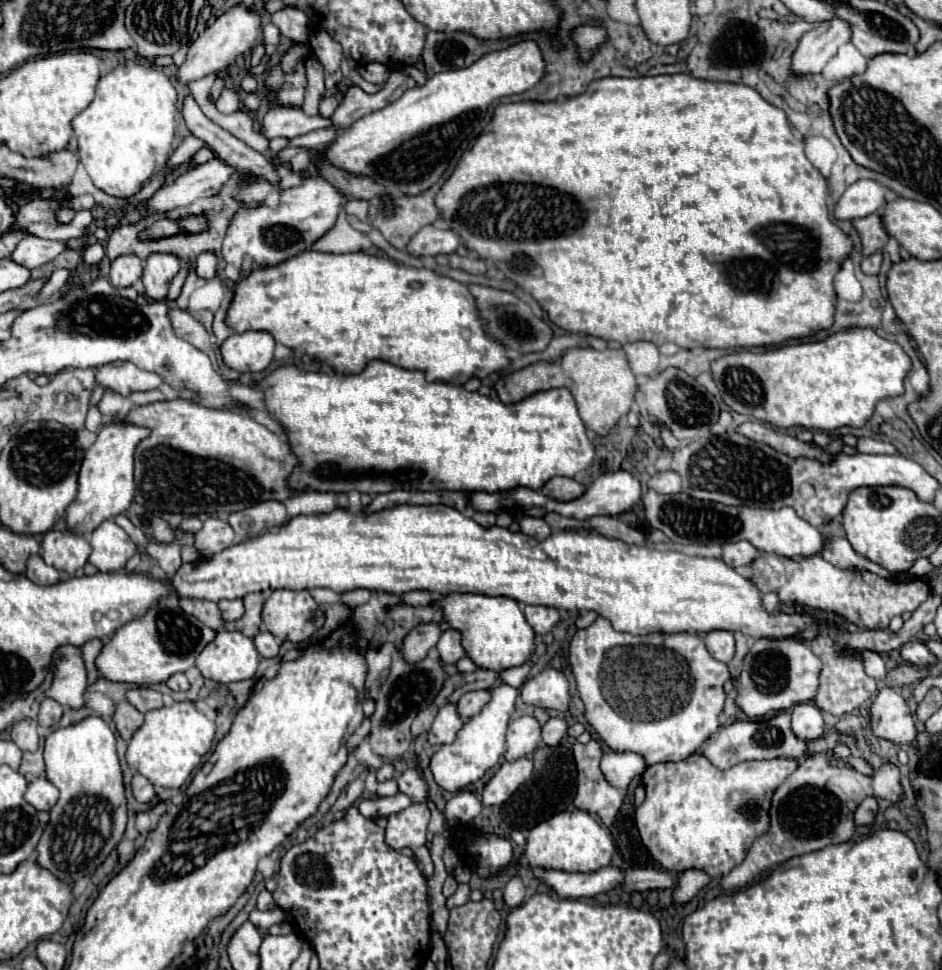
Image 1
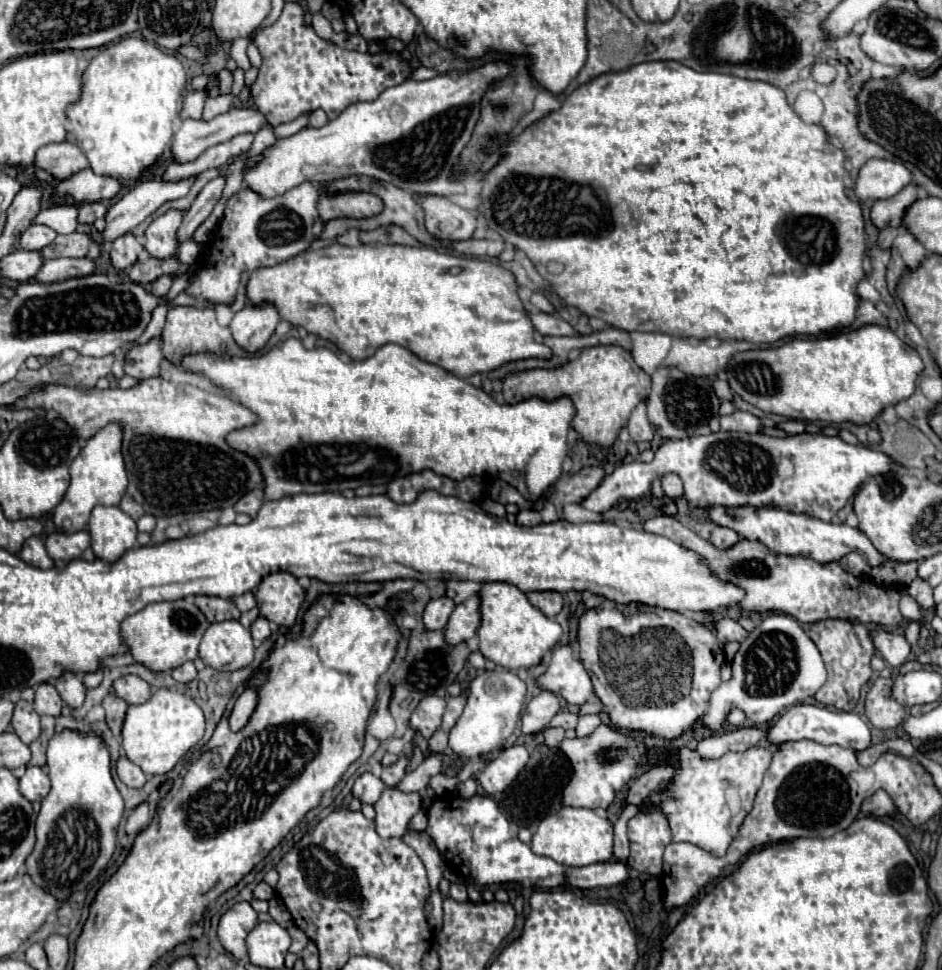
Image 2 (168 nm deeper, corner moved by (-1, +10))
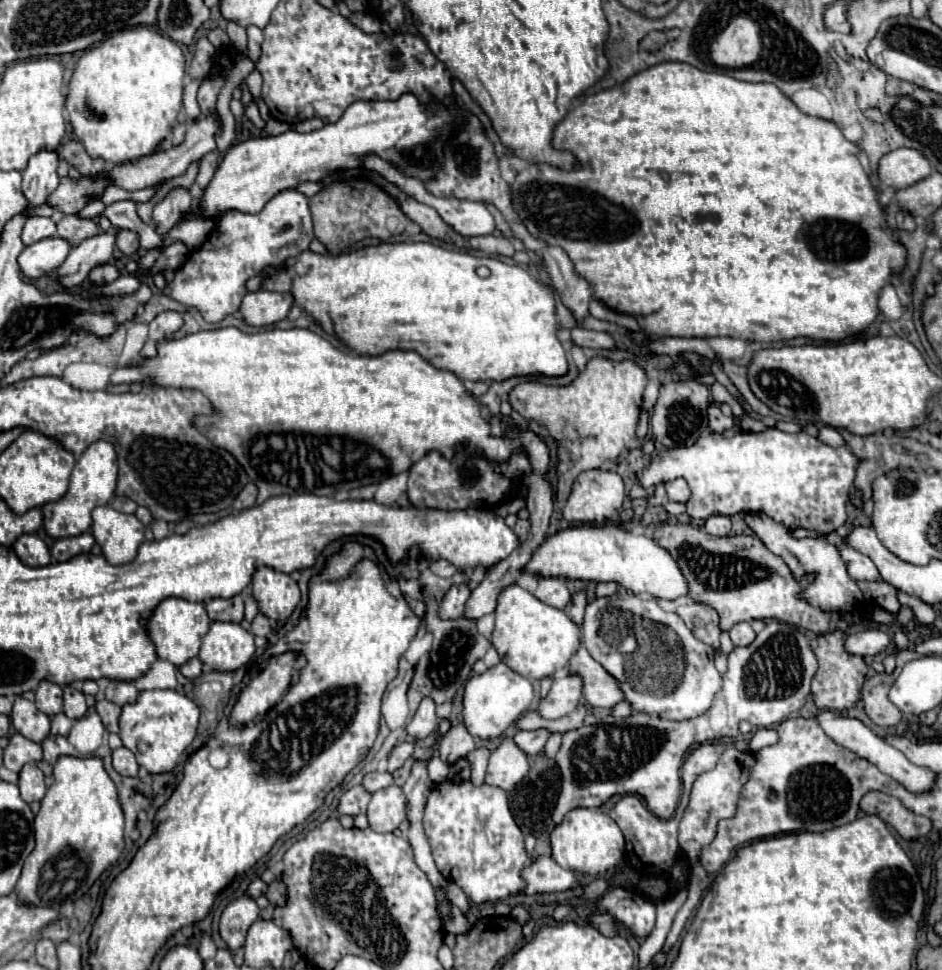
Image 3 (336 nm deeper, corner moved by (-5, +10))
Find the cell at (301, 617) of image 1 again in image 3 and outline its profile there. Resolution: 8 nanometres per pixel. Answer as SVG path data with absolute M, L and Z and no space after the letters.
M259 567L253 573L251 585L259 611L269 619L287 619L301 599L297 583L289 575L269 567Z

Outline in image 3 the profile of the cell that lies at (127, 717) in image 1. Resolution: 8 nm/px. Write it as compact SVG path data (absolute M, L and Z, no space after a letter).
M97 697L95 711L99 713L99 717L101 717L101 721L103 721L103 725L105 725L105 729L109 733L117 733L119 731L119 725L117 725L119 715L121 715L121 707L119 705L107 701L105 697Z

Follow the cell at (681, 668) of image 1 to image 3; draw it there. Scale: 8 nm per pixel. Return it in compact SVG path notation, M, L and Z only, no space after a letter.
M615 593L597 597L587 605L583 619L583 643L589 655L607 669L607 639L619 643L627 635L637 639L637 651L629 655L621 667L619 683L625 699L635 711L657 713L663 719L693 719L703 715L721 689L721 673L715 669L709 653L711 649L697 641L683 619L675 613L663 611L653 597L633 593Z

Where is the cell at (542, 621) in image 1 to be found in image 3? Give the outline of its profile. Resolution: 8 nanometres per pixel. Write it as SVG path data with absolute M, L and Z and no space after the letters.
M543 577L539 581L535 597L557 609L563 609L571 601L571 593L569 593L563 577Z

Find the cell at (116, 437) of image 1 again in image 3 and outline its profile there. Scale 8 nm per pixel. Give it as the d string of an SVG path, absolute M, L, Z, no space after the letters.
M95 441L77 459L67 493L51 503L43 505L43 527L49 537L73 537L81 535L91 527L91 511L97 505L107 505L117 487L117 457L115 449L107 441Z

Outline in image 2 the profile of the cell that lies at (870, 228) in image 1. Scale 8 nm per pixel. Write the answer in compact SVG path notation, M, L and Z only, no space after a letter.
M907 185L897 195L893 195L891 199L875 201L871 207L873 225L879 231L885 227L901 227L903 225L903 213L915 199L917 199L915 185Z

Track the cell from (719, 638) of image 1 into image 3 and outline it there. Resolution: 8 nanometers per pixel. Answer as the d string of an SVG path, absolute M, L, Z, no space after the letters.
M737 623L737 625L733 625L729 629L729 635L731 635L733 645L749 645L755 639L755 631L751 629L749 623Z

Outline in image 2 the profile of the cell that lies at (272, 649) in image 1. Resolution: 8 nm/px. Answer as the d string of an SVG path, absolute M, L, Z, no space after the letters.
M257 617L251 625L251 635L255 639L255 643L263 643L265 639L271 637L271 629L269 629L269 621L265 617Z

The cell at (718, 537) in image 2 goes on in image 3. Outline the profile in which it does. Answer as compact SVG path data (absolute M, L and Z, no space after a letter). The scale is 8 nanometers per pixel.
M711 515L705 519L705 531L715 537L725 537L731 533L731 519L725 515Z

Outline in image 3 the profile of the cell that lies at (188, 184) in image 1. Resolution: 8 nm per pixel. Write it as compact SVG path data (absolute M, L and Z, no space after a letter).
M103 233L99 237L85 239L77 247L73 247L63 265L57 269L57 279L61 287L71 289L87 281L87 275L93 267L105 265L113 257L113 245L115 235Z

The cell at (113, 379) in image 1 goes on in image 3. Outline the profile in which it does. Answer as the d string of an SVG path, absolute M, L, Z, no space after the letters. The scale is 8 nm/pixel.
M163 311L149 323L149 341L141 349L141 357L155 357L157 343L161 339L169 339L175 331L183 327L183 313Z

